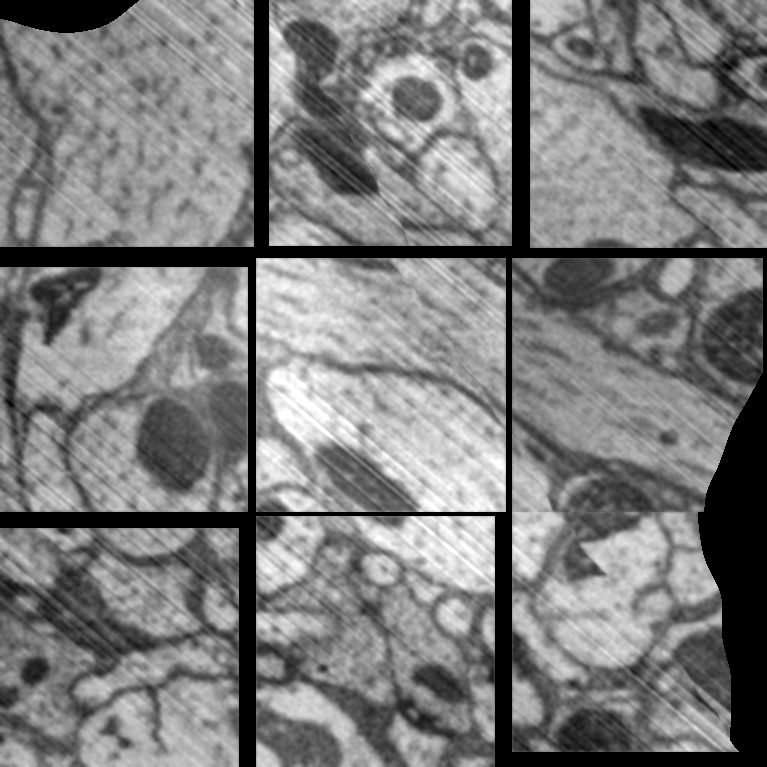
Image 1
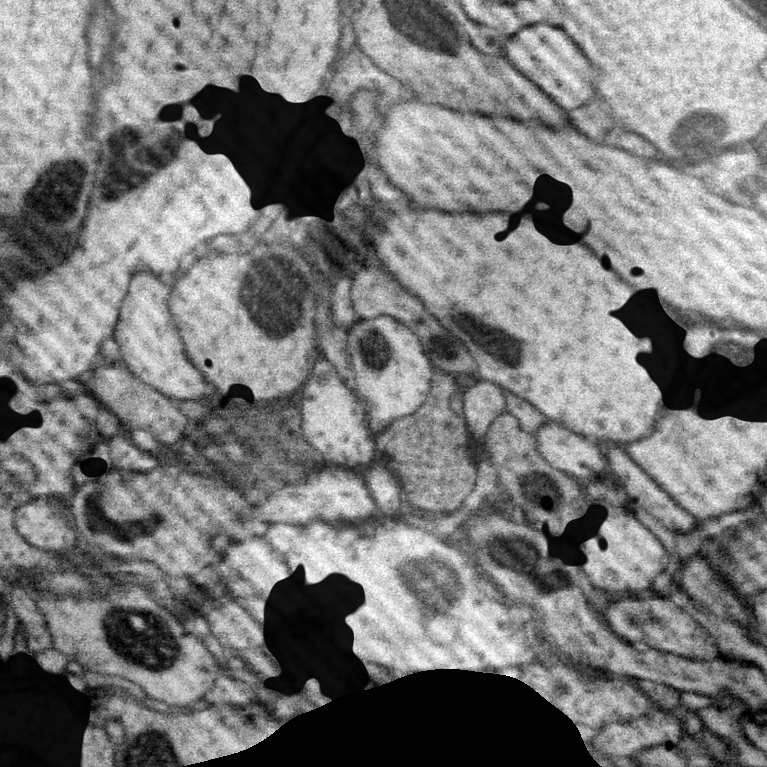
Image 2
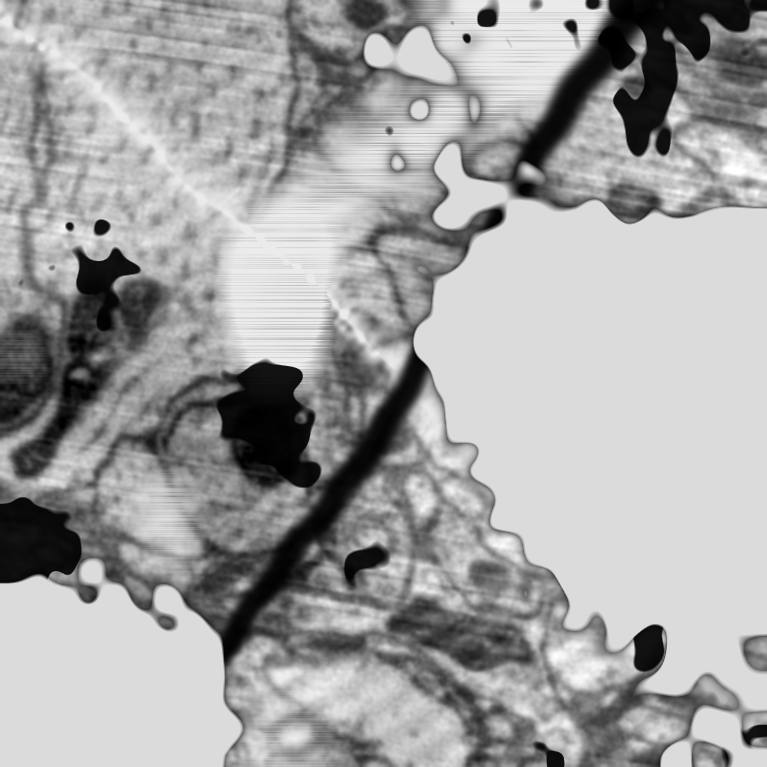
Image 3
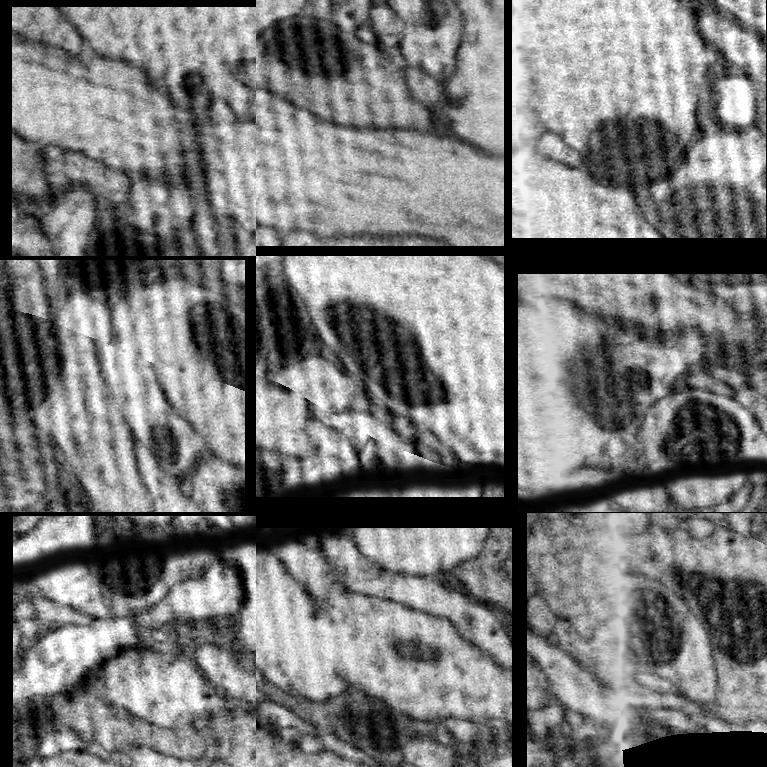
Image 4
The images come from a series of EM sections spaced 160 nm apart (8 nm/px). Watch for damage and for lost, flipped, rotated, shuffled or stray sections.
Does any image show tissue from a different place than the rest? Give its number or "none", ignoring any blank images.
none

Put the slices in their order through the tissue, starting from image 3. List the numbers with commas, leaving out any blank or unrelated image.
3, 2, 1, 4

